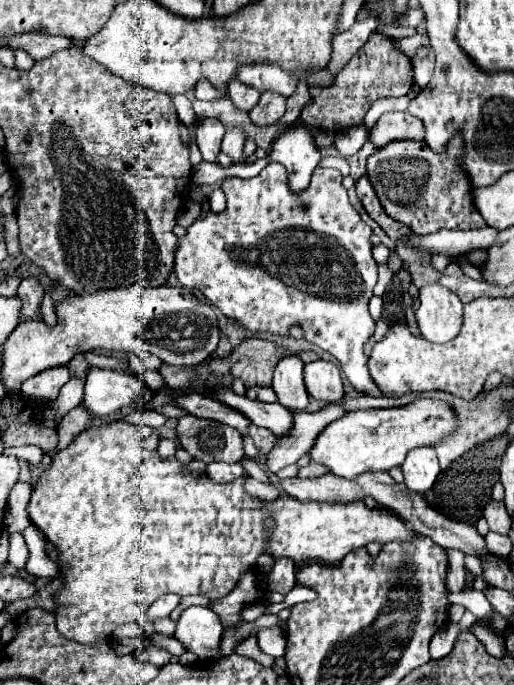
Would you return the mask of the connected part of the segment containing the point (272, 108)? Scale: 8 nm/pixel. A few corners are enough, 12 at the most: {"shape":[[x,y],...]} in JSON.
{"shape":[[265,91],[249,111],[257,125],[273,125],[285,113],[285,97]]}

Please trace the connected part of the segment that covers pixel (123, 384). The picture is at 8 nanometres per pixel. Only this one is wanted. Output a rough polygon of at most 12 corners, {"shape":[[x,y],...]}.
{"shape":[[89,367],[85,405],[111,415],[141,399],[135,375]]}

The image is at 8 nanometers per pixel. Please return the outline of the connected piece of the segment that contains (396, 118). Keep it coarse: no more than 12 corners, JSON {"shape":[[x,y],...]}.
{"shape":[[407,111],[379,117],[369,139],[377,149],[391,141],[417,141],[425,129]]}

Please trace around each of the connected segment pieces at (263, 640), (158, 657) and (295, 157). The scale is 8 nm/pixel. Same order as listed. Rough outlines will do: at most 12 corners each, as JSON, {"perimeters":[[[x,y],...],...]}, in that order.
{"perimeters":[[[281,627],[261,629],[257,645],[271,657],[285,655],[285,635]],[[147,647],[149,663],[163,667],[171,653],[161,647]],[[281,131],[267,159],[287,169],[289,187],[309,187],[321,159],[311,133]]]}

